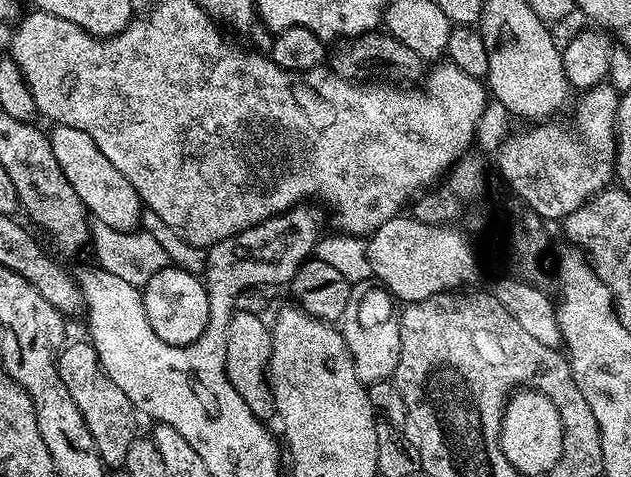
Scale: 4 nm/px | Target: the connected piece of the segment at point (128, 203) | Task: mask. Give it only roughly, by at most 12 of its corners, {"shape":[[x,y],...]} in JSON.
{"shape":[[76,127],[48,136],[87,214],[116,231],[144,214],[132,183]]}

